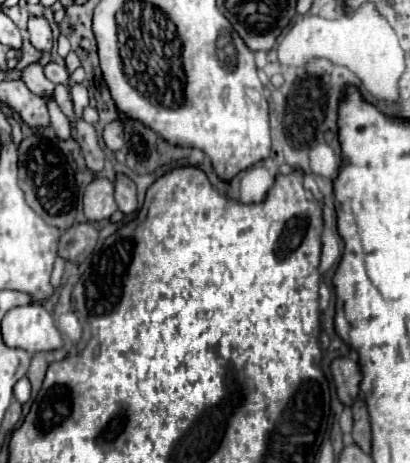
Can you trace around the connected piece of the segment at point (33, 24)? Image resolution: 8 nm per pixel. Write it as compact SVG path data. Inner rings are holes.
M30 17L28 19L28 35L30 43L40 49L40 51L50 51L52 49L52 31L50 25L44 17Z

